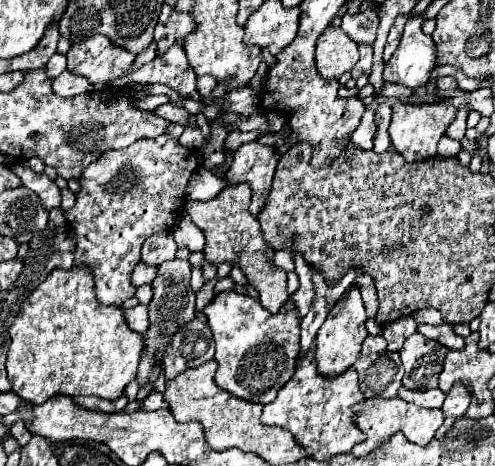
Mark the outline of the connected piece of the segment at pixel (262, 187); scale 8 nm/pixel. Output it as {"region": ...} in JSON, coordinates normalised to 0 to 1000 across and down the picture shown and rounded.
{"region":[[[519,303],[491,307],[479,320],[479,333],[455,371],[455,393],[459,397],[483,397],[499,393],[511,410],[511,431],[507,431],[507,461],[519,466],[527,457],[527,444],[535,427],[543,423],[547,410],[547,388],[556,371],[560,337],[547,315],[523,311]]]}

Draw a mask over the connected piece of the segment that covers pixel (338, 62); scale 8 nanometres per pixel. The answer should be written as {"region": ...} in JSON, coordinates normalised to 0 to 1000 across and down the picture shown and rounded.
{"region":[[[661,58],[648,84],[640,84],[636,139],[657,170],[685,170],[697,152],[713,148],[721,127],[721,92],[689,58]]]}

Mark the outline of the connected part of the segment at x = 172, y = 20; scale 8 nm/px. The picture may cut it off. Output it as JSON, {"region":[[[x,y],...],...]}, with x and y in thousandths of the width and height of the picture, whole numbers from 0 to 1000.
{"region":[[[329,11],[313,58],[317,118],[329,118],[354,92],[366,92],[378,75],[386,75],[386,67],[394,67],[394,49],[386,32],[358,28],[349,15]]]}

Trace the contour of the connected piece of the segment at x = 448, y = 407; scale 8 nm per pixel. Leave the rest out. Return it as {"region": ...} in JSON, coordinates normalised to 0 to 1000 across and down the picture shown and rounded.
{"region":[[[919,822],[915,835],[903,843],[899,852],[899,865],[895,865],[895,891],[899,891],[899,903],[895,912],[883,921],[879,938],[891,942],[915,912],[923,899],[931,899],[947,873],[947,861],[952,861],[952,848],[943,839],[943,830],[935,822]]]}

